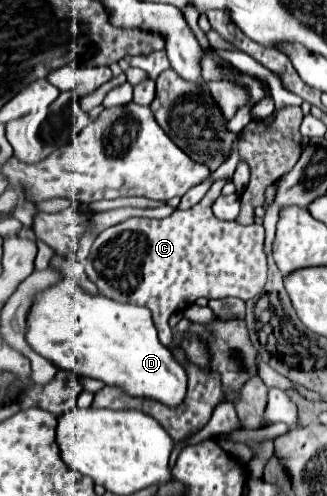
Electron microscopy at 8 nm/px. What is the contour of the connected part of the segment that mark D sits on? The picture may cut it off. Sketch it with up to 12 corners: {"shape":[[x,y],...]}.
{"shape":[[64,278],[26,342],[58,368],[170,408],[186,370],[148,308]]}

